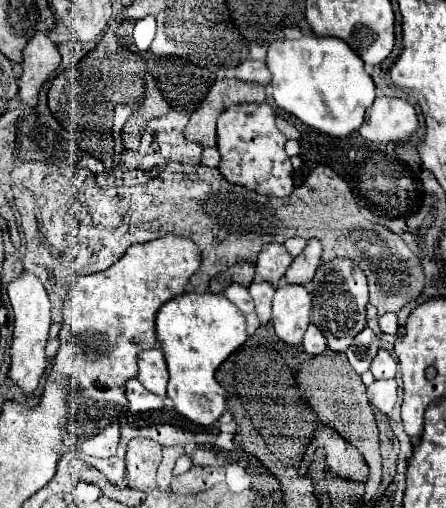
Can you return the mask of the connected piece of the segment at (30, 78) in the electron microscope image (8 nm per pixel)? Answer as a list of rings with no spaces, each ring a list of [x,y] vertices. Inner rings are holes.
[[[37,31],[27,47],[23,57],[23,75],[19,77],[19,97],[25,105],[37,105],[37,95],[41,85],[61,63],[57,45],[41,31]]]

